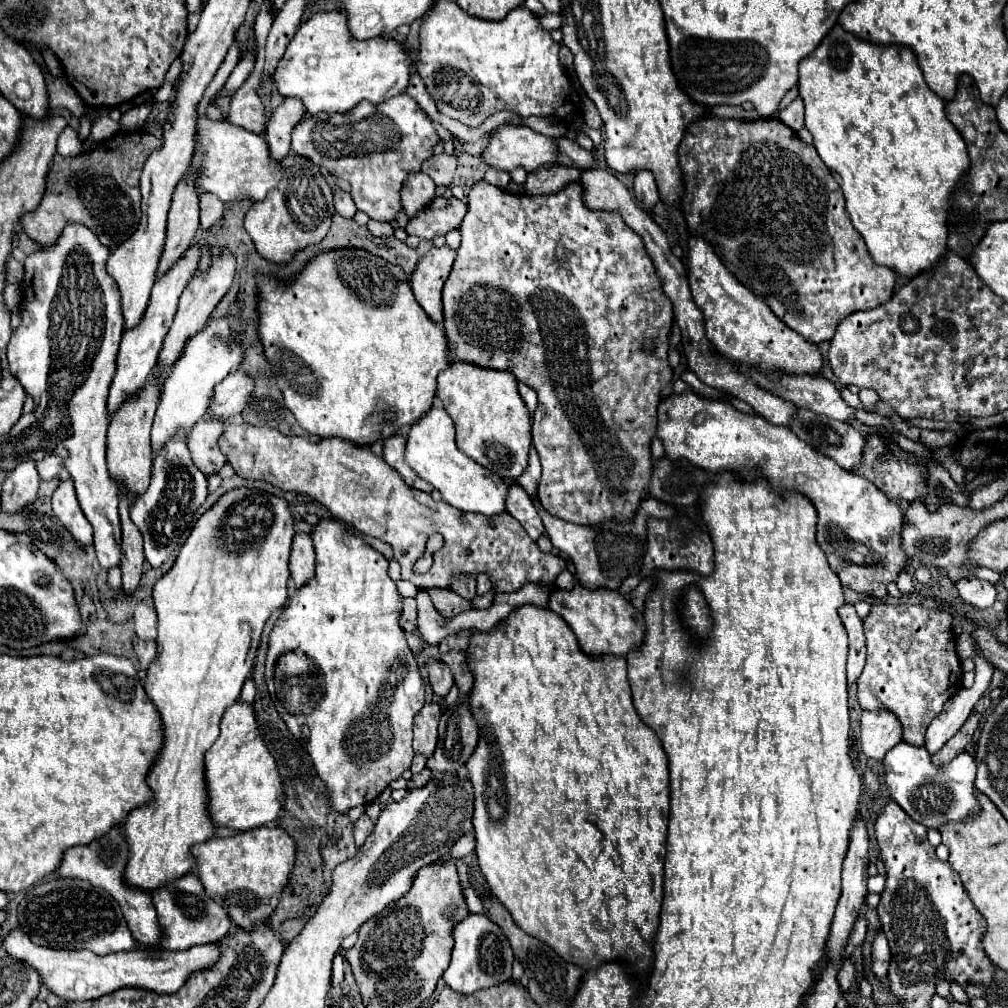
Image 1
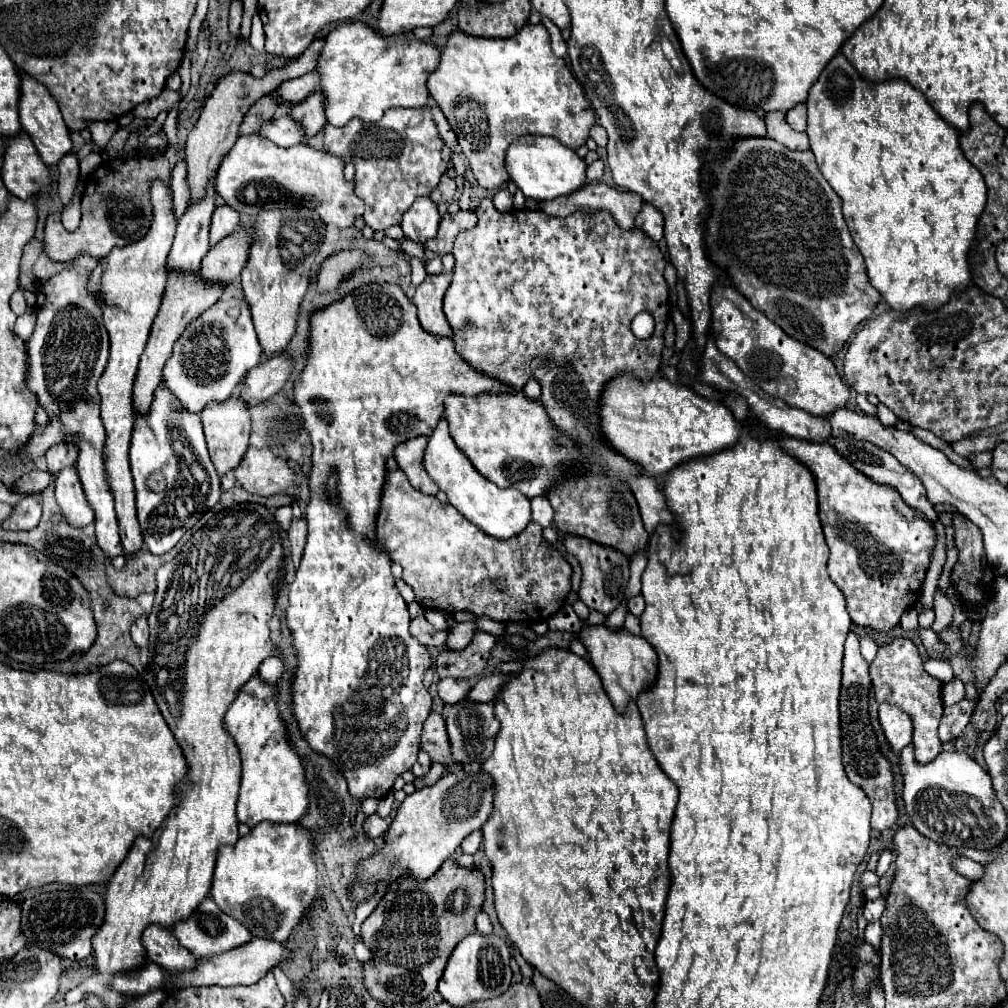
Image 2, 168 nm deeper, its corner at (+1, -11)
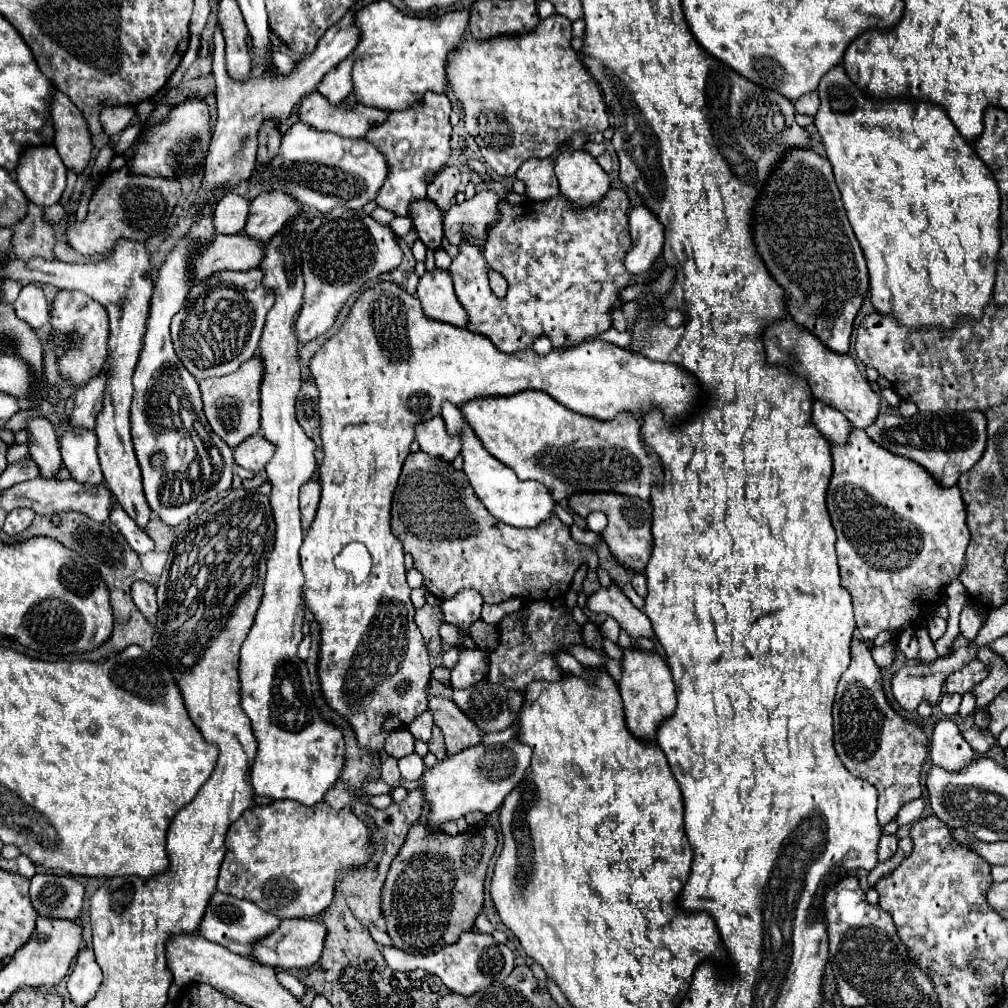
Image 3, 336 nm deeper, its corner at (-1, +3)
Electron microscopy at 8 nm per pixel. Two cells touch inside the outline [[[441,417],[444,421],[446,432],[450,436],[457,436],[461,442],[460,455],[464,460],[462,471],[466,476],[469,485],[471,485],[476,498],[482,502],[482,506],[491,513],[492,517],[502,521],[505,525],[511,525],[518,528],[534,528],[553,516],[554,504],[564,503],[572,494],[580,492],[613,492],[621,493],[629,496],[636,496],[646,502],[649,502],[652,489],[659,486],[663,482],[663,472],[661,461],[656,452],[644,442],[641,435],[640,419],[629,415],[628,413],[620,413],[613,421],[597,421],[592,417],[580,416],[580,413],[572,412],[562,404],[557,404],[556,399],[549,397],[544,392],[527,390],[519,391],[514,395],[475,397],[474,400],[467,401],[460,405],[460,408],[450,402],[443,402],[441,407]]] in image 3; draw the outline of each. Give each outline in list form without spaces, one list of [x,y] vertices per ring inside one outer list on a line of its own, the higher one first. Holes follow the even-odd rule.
[[[535,390],[519,391],[514,395],[475,397],[460,405],[459,409],[484,450],[512,469],[519,479],[542,483],[557,504],[580,492],[621,493],[649,502],[653,487],[663,482],[661,461],[644,442],[640,419],[628,413],[620,413],[613,421],[597,421],[580,416],[580,413],[557,404],[553,397]]]
[[[443,402],[441,417],[444,421],[446,432],[450,436],[457,436],[461,442],[460,455],[464,460],[462,471],[471,485],[476,498],[482,502],[482,506],[491,513],[492,517],[502,521],[505,525],[518,528],[534,528],[553,516],[555,500],[548,493],[548,489],[536,480],[521,480],[516,474],[492,457],[477,439],[472,428],[466,424],[462,412],[456,405]]]

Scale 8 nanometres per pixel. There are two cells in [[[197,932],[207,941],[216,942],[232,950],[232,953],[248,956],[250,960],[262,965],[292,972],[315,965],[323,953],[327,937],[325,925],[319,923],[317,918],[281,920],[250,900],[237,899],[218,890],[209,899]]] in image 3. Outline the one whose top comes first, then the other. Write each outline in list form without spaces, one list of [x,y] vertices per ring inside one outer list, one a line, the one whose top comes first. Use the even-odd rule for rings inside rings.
[[[217,890],[212,894],[212,898],[209,899],[197,932],[205,937],[207,941],[216,942],[217,945],[222,945],[225,949],[232,950],[232,953],[247,956],[251,948],[259,940],[263,940],[264,937],[273,933],[280,922],[281,918],[263,911],[257,905],[251,903],[250,900],[237,899]]]
[[[317,918],[283,919],[273,933],[264,937],[263,940],[259,940],[251,948],[247,956],[256,963],[273,968],[280,967],[280,969],[292,972],[303,970],[319,961],[326,937],[327,929],[325,929],[325,925],[318,922]]]

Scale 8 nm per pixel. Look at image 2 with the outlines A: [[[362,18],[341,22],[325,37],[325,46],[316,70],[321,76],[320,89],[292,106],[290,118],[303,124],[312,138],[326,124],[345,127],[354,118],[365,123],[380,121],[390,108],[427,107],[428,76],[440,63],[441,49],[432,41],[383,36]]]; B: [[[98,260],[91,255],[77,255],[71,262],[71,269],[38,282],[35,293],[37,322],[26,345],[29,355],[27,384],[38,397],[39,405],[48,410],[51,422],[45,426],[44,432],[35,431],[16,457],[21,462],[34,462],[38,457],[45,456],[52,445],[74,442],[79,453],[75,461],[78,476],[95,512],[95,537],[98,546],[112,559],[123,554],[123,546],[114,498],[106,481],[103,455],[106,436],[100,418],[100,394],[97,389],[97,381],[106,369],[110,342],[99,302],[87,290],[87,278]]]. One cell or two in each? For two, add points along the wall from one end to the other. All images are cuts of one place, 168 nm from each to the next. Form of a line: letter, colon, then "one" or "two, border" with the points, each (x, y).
A: two, border (318, 90), (326, 99), (324, 112), (327, 123)
B: one

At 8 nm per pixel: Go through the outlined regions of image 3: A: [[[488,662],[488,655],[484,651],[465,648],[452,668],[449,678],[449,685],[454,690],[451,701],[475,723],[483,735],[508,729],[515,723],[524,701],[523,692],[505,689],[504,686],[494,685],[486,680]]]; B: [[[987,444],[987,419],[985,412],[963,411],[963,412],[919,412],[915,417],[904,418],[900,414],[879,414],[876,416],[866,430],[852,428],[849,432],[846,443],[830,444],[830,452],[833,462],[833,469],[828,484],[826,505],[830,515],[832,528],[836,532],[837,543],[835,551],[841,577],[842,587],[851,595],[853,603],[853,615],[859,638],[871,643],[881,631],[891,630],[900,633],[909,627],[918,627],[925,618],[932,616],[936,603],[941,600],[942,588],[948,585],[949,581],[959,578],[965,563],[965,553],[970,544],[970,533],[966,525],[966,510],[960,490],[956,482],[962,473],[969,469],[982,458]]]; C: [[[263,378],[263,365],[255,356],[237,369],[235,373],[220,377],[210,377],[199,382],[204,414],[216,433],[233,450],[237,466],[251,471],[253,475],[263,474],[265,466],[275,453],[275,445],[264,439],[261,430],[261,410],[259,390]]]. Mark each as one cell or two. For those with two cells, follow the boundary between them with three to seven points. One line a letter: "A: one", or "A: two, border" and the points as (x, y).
A: two, border (485, 679), (479, 680), (466, 688), (454, 690)
B: two, border (865, 430), (883, 448), (915, 461), (942, 487), (954, 485)
C: two, border (259, 432), (248, 436), (233, 450)

